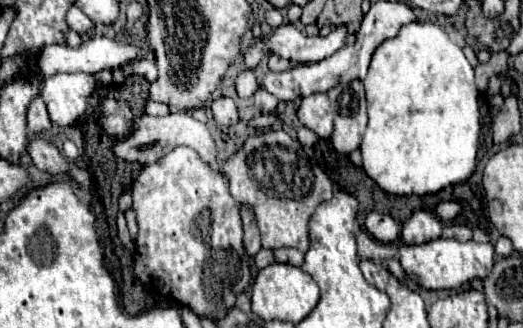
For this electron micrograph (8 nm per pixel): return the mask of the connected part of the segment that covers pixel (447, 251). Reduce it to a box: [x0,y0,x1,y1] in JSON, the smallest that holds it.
[400,239,494,291]

